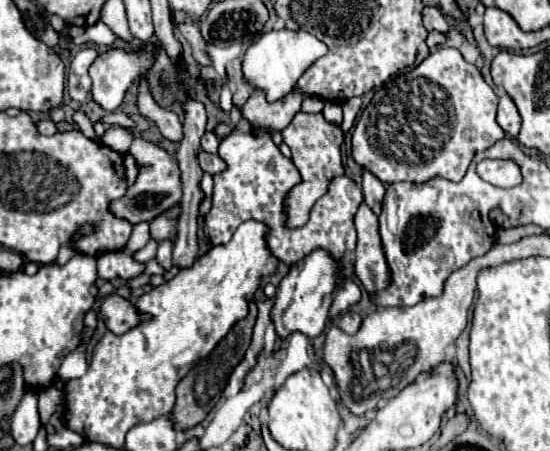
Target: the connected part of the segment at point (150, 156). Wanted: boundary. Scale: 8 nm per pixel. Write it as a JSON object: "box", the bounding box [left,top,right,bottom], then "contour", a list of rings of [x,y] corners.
{"box":[109,138,183,224],"contour":[[[135,138],[129,152],[137,158],[137,164],[141,168],[139,168],[137,180],[127,188],[127,194],[109,204],[109,212],[113,216],[121,218],[121,220],[127,220],[129,224],[141,224],[141,222],[151,220],[153,216],[159,216],[167,208],[179,204],[179,200],[183,196],[183,192],[181,192],[181,172],[177,168],[177,162],[171,160],[169,152],[163,146],[153,144],[149,140]]]}

